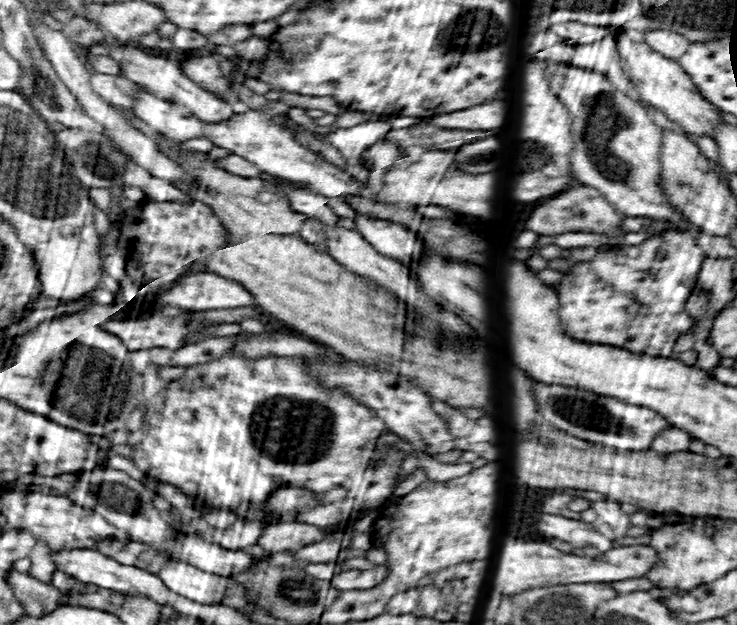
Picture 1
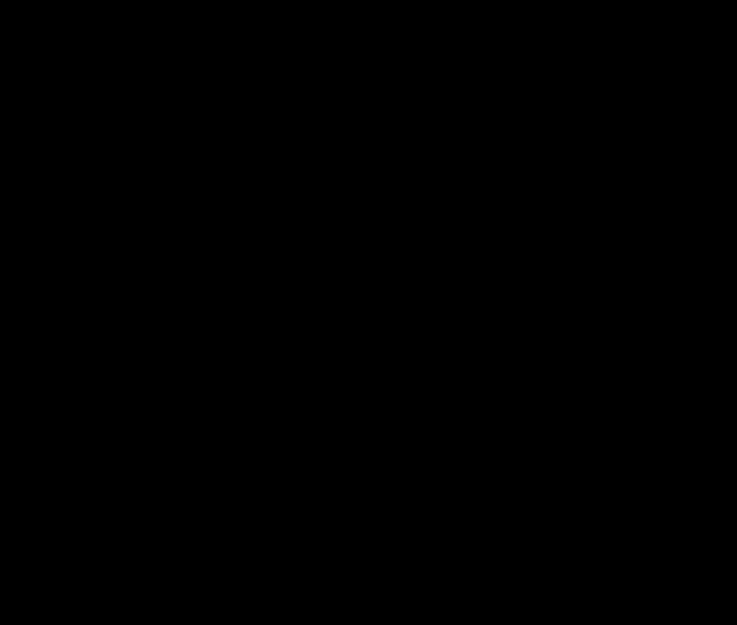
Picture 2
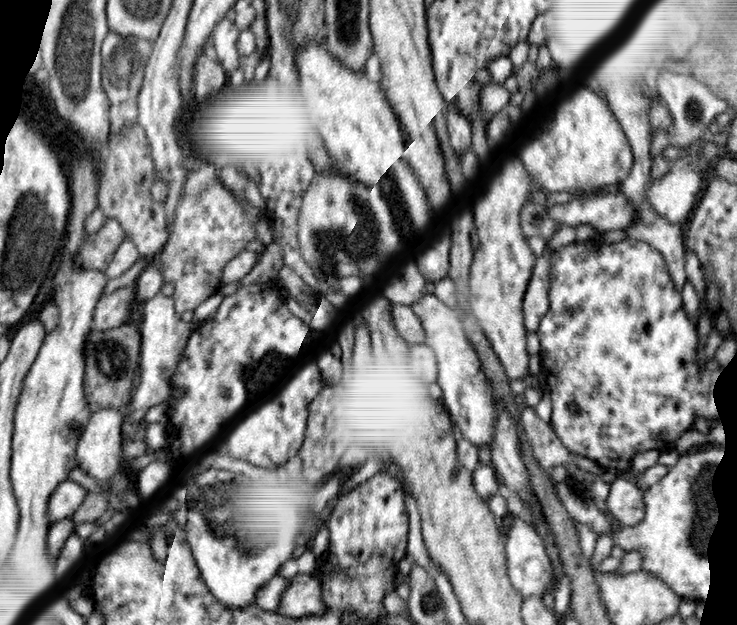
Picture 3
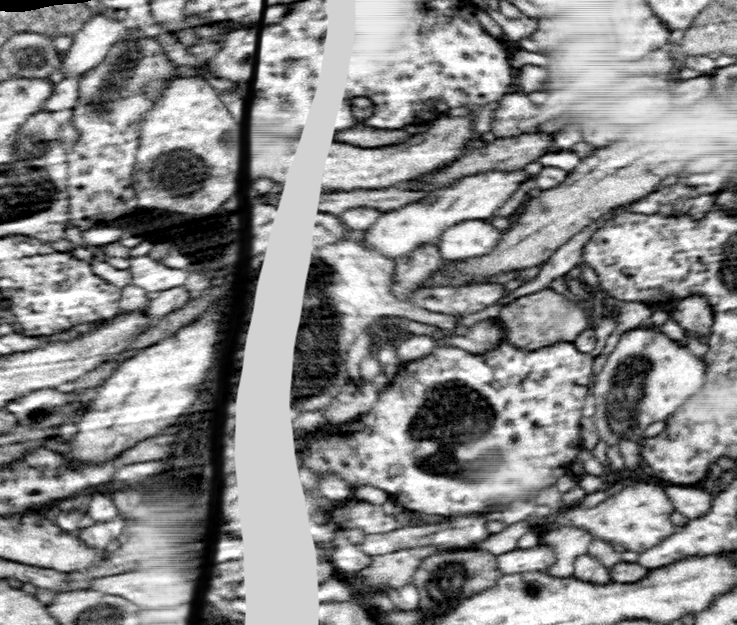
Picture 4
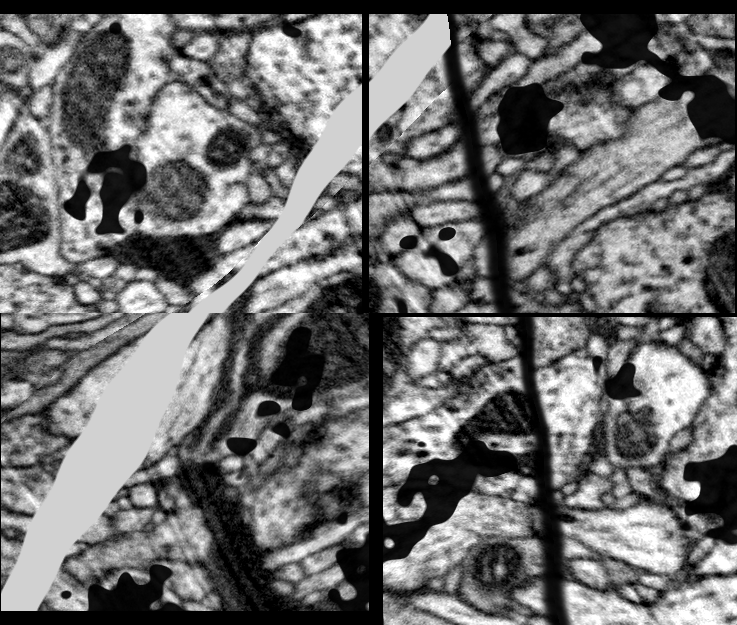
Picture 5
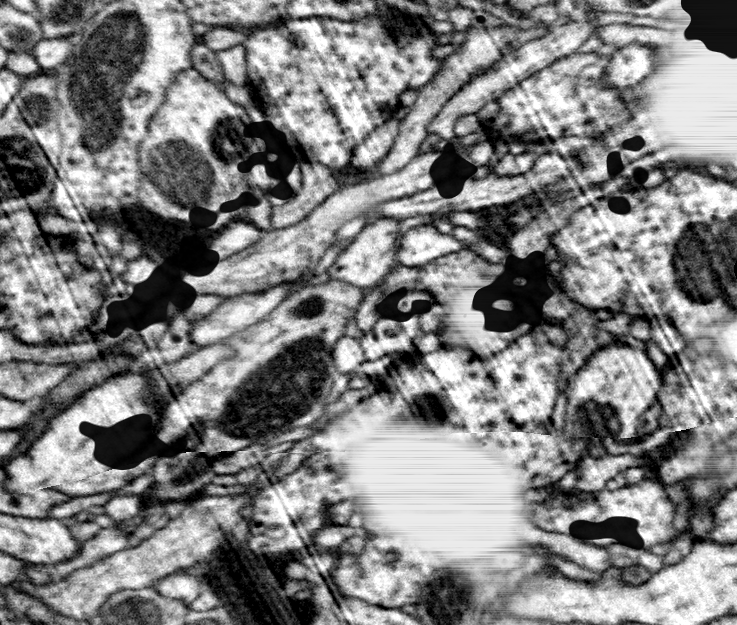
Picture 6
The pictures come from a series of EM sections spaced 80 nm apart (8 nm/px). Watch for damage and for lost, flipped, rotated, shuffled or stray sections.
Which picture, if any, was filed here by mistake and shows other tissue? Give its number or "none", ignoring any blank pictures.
none

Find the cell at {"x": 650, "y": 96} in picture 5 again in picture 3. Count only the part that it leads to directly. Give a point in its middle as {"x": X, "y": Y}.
{"x": 528, "y": 570}

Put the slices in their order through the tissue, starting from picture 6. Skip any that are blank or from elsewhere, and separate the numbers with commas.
6, 5, 4, 3, 1

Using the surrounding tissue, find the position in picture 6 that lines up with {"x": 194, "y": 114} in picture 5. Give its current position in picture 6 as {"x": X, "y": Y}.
{"x": 196, "y": 102}

